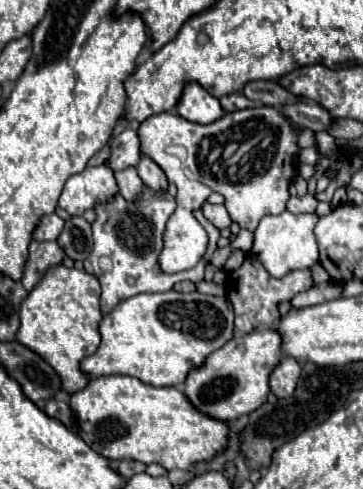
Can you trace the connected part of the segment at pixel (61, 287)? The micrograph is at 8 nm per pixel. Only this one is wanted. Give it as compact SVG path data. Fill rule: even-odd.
M56 266L42 276L40 284L20 306L20 330L16 340L50 362L60 378L60 390L66 394L76 394L90 382L90 376L82 372L80 362L82 358L94 354L94 350L100 346L100 294L100 282L92 274Z

